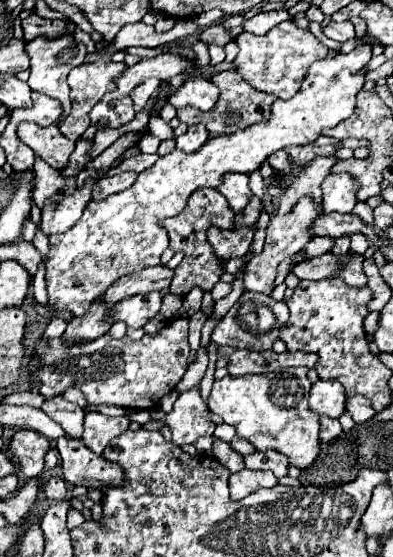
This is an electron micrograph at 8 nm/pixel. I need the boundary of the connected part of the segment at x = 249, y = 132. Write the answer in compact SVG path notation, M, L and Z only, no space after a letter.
M359 46L349 54L337 54L315 62L293 98L273 102L269 118L237 130L235 134L211 136L191 154L175 148L171 154L161 156L151 168L143 170L131 188L107 196L105 200L89 202L71 230L49 236L51 250L45 262L49 304L57 310L71 312L75 318L83 316L121 276L157 266L169 244L167 230L161 226L163 218L177 216L197 188L217 188L229 172L249 174L273 152L287 146L309 144L323 128L333 128L349 118L355 110L355 94L363 88L363 68L369 60L371 46Z

